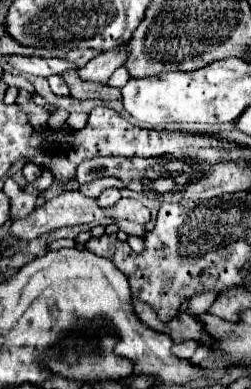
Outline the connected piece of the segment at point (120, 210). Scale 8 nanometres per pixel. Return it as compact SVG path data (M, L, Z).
M120 199L116 205L106 207L106 209L102 209L102 211L104 211L104 217L128 219L128 221L142 223L142 225L146 225L146 223L152 219L150 209L144 207L138 199Z

